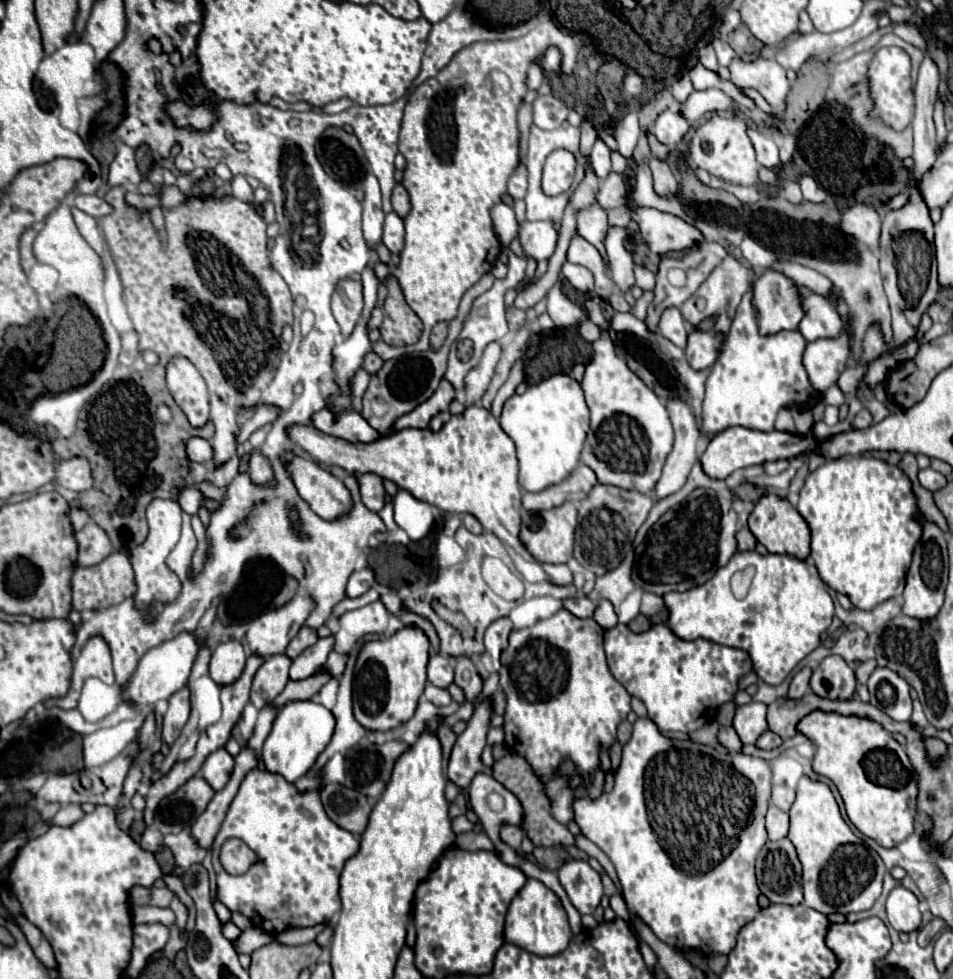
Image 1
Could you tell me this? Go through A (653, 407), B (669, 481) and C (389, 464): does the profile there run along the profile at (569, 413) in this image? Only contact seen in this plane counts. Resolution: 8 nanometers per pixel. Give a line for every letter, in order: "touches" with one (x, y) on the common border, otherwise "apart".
A: touches (588, 408)
B: apart
C: touches (515, 453)

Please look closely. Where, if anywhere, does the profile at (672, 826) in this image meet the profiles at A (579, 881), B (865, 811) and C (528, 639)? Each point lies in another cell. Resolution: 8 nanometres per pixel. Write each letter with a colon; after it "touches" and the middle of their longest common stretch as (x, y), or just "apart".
A: apart
B: apart
C: touches (571, 804)

